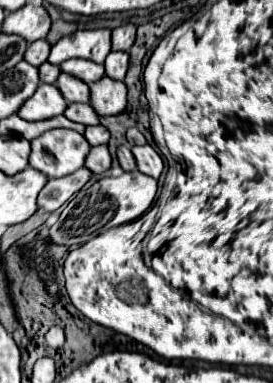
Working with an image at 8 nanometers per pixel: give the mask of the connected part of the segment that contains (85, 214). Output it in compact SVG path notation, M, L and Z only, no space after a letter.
M129 171L121 177L103 177L95 181L91 187L81 189L61 211L57 223L51 227L51 241L57 245L83 245L89 239L97 237L105 229L135 221L141 217L153 203L157 195L157 179L143 175L141 171Z

